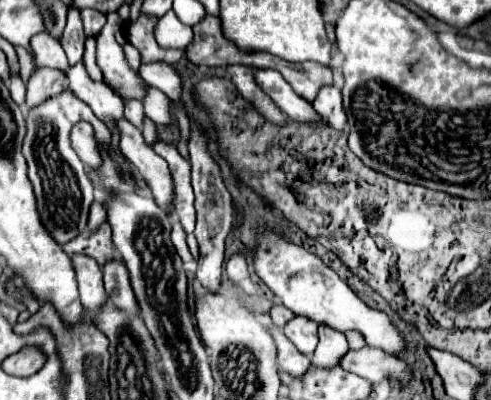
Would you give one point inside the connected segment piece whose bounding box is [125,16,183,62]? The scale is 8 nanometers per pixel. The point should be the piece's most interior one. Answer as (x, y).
(140, 34)

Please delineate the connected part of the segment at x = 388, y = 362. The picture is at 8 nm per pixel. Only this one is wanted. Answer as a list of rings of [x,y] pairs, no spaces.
[[[373,346],[347,350],[347,354],[339,360],[339,366],[373,384],[381,382],[383,378],[395,378],[399,382],[407,382],[411,378],[411,370],[407,364],[403,364],[403,360],[389,356]]]

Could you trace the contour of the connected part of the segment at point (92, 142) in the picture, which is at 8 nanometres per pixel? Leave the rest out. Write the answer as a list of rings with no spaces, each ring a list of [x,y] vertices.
[[[89,122],[75,124],[75,128],[71,130],[71,142],[73,142],[77,156],[81,158],[81,162],[87,168],[99,170],[103,166],[103,158],[101,158],[99,148],[97,148],[95,132],[93,132],[93,126]]]

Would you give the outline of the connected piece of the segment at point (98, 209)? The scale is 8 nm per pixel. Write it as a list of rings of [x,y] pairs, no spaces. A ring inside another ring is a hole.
[[[95,200],[91,204],[91,212],[89,212],[89,230],[95,232],[99,228],[99,224],[105,224],[105,212],[103,212],[103,204],[99,204],[99,200]]]

